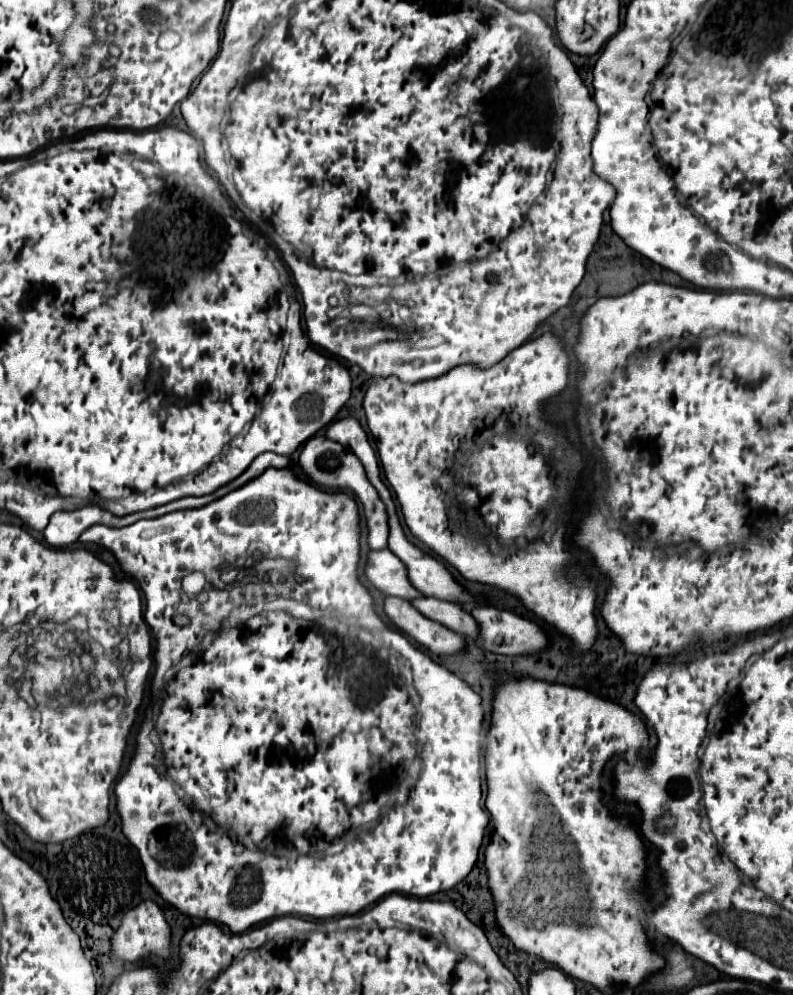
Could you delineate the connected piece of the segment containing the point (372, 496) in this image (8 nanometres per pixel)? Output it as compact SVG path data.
M316 435L312 439L308 439L302 447L300 459L298 459L300 467L304 469L304 473L322 487L328 489L340 489L340 491L352 491L352 495L362 503L364 507L364 515L366 515L366 523L368 523L368 545L370 549L384 549L388 543L388 515L384 509L384 503L380 501L376 489L372 487L372 483L366 479L364 467L360 463L360 459L356 459L356 455L352 455L348 449L344 449L340 443L326 439L324 435Z

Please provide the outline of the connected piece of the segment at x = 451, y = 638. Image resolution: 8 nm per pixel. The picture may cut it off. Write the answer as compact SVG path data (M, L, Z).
M384 597L384 613L388 619L406 635L410 635L416 643L424 645L436 655L442 653L456 653L464 649L462 635L450 631L448 627L442 627L440 623L434 623L432 619L420 615L408 601L398 597Z

